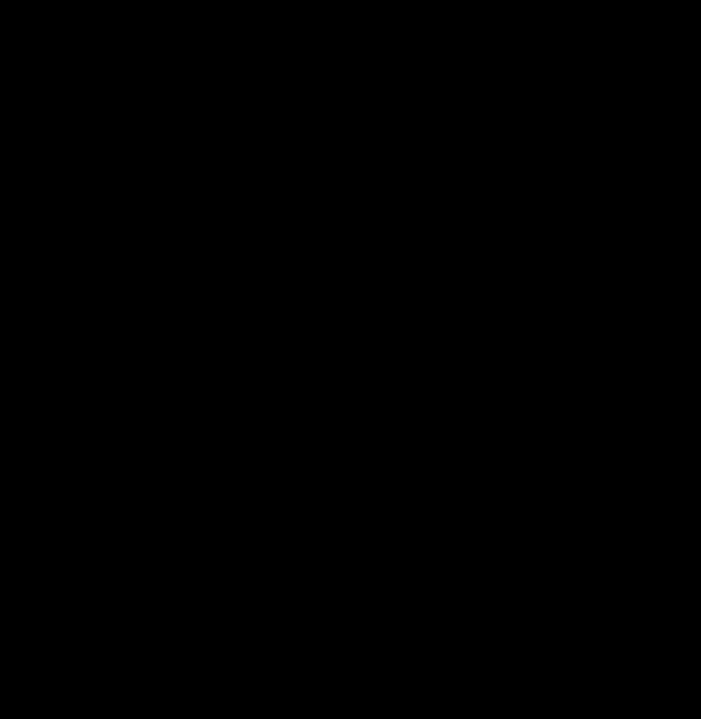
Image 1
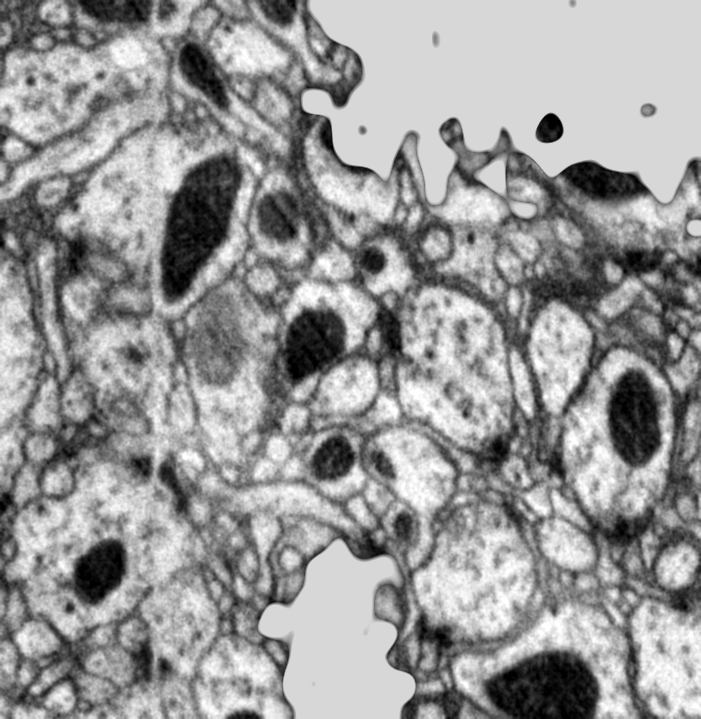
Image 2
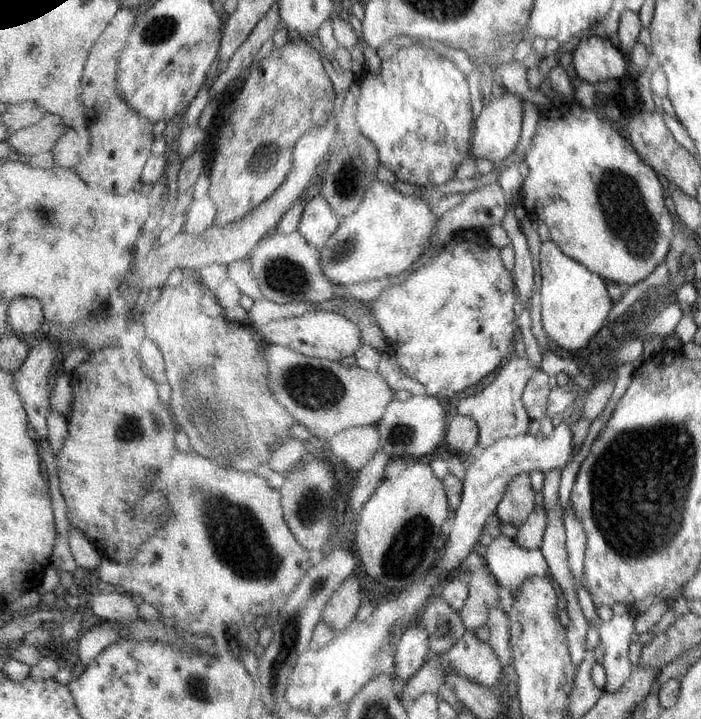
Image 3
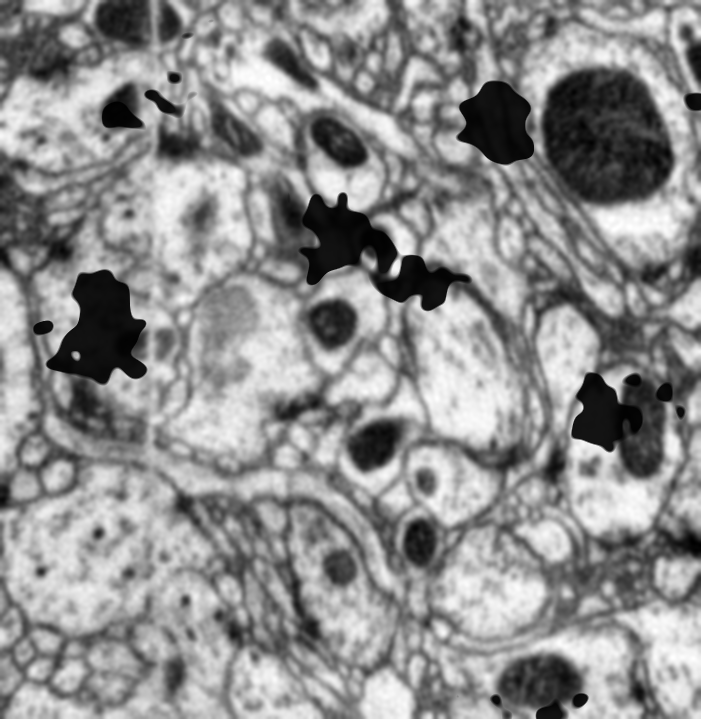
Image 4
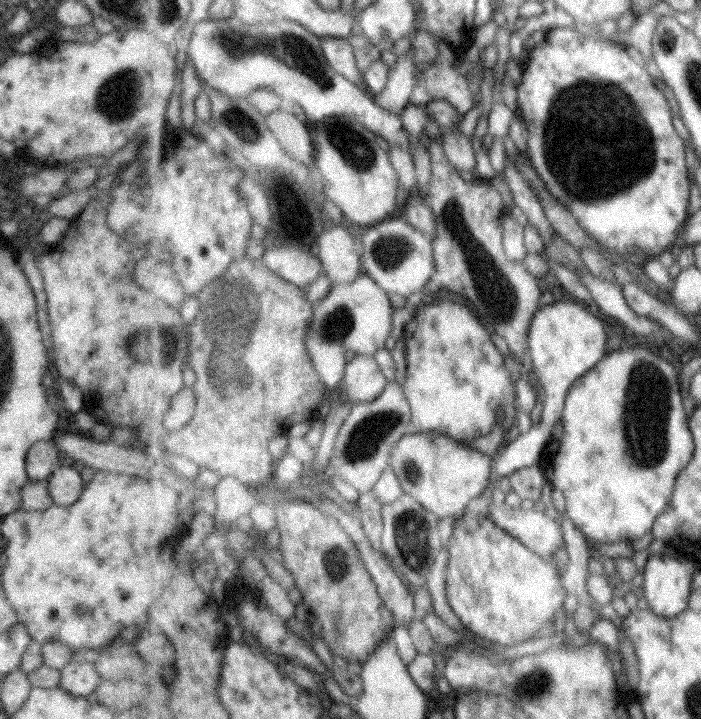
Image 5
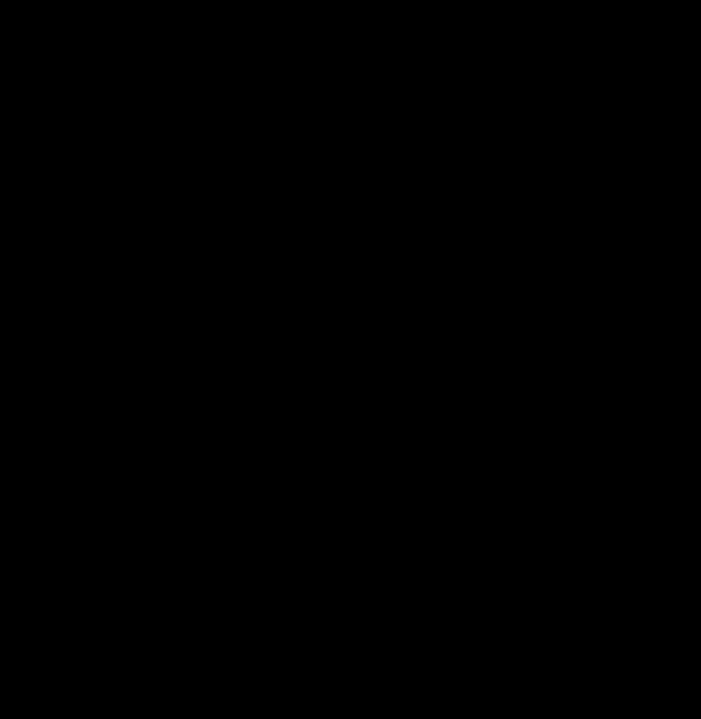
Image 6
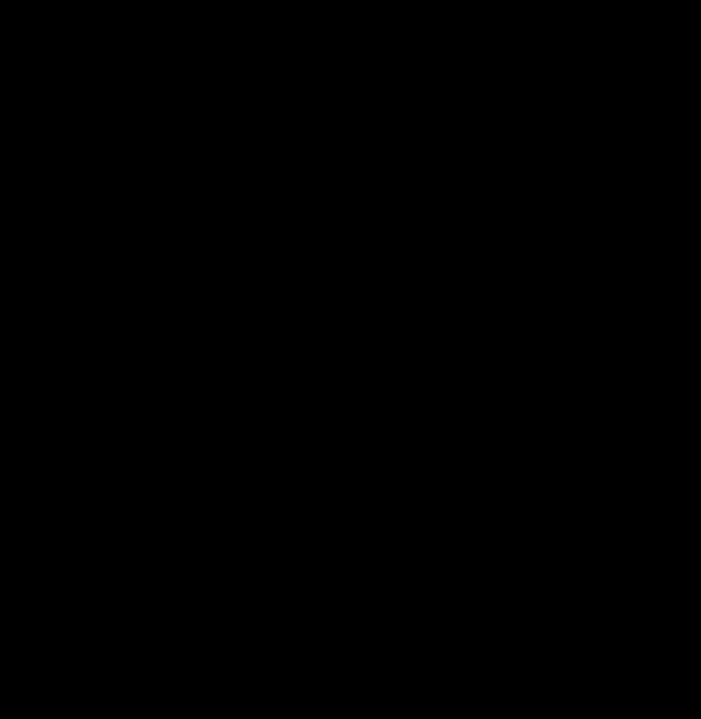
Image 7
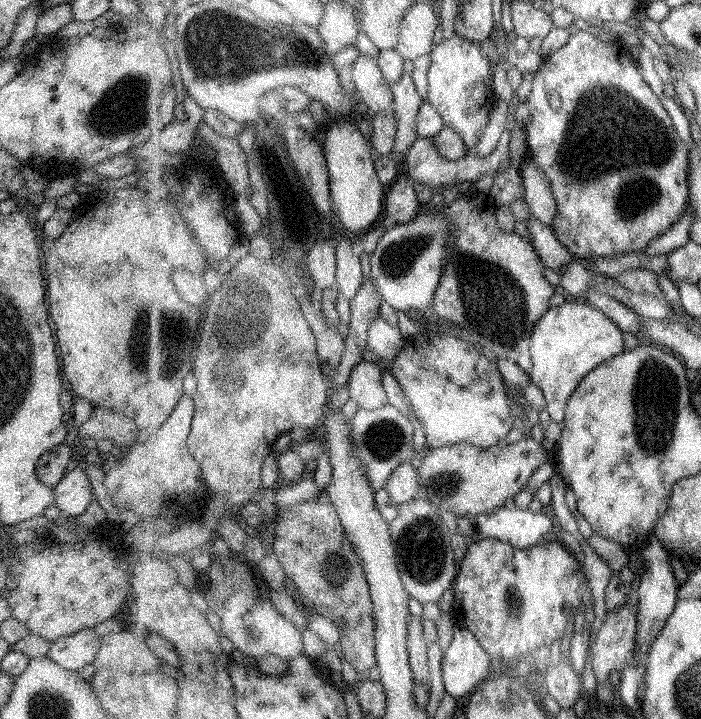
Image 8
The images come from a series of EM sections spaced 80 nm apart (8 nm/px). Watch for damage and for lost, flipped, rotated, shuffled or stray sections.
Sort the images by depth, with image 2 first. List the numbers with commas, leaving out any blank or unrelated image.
2, 3, 4, 5, 8

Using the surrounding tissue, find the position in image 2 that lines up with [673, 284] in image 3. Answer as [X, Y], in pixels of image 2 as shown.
[657, 334]

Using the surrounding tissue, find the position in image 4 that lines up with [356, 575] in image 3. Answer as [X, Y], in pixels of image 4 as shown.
[289, 138]

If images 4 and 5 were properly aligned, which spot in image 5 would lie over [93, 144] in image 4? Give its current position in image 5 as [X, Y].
[91, 126]

